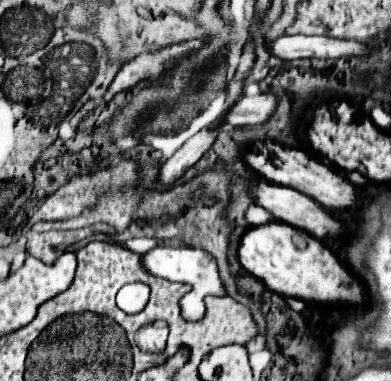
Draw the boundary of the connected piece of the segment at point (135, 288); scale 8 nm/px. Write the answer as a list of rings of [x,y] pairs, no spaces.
[[[132,284],[132,286],[124,286],[120,292],[118,292],[118,306],[126,312],[126,314],[136,314],[140,312],[146,302],[148,302],[148,294],[150,294],[150,288],[146,284]]]

